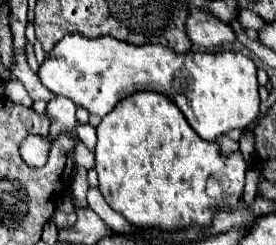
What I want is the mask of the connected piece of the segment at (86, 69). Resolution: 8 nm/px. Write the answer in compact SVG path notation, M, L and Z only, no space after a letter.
M68 33L40 63L38 79L54 95L72 99L90 115L106 117L118 101L136 91L156 91L172 99L190 127L206 141L240 129L244 131L260 113L256 65L242 53L172 53L162 45L132 45L102 35L96 39Z

